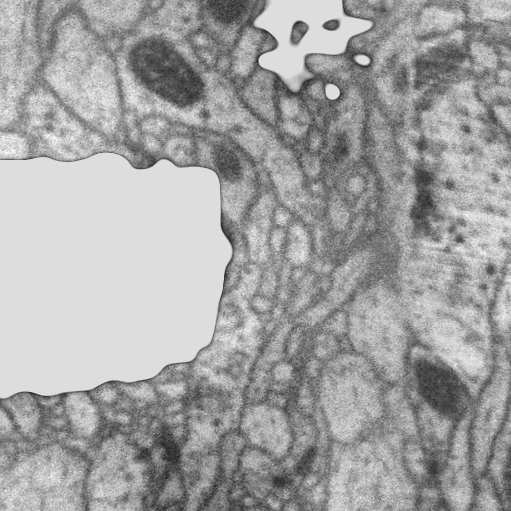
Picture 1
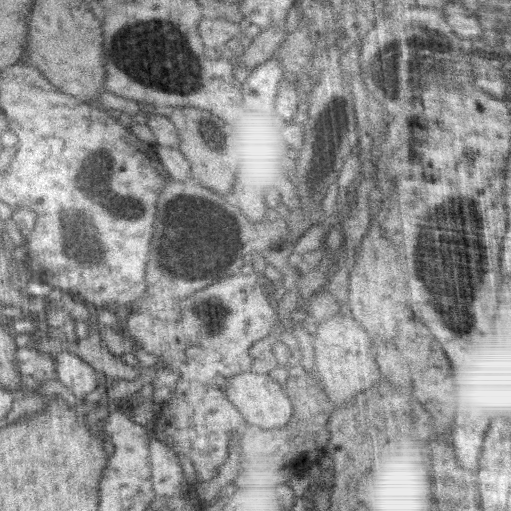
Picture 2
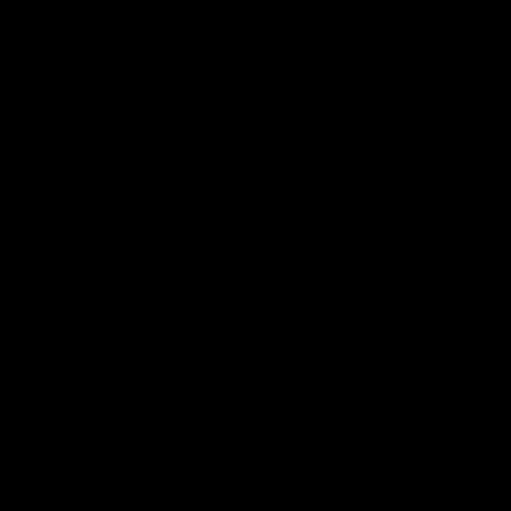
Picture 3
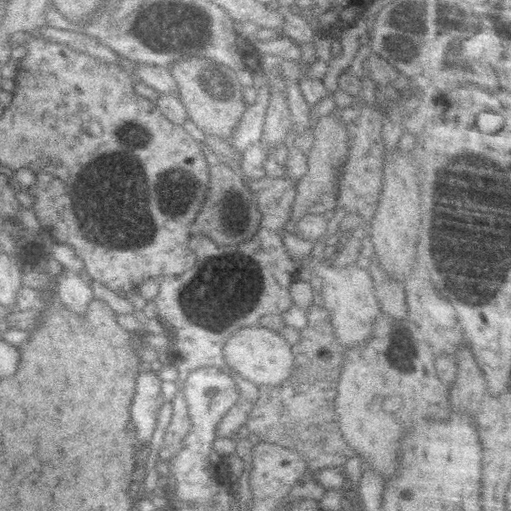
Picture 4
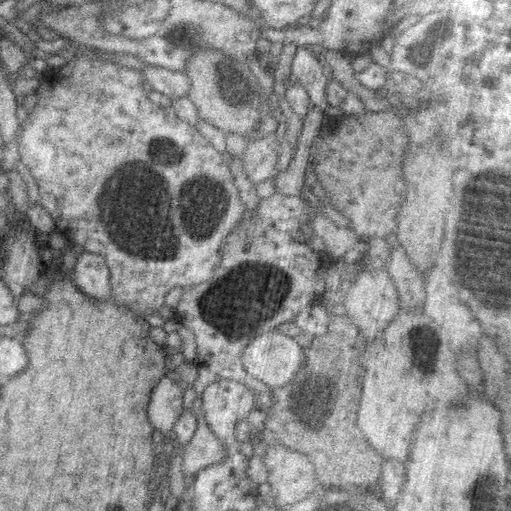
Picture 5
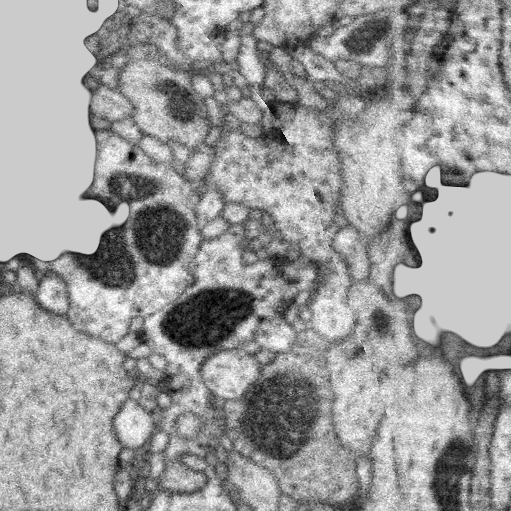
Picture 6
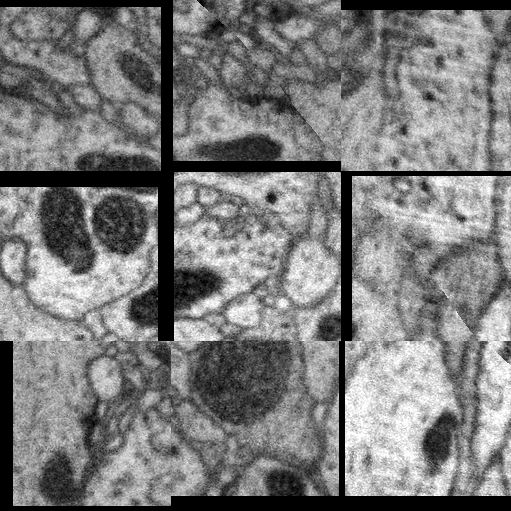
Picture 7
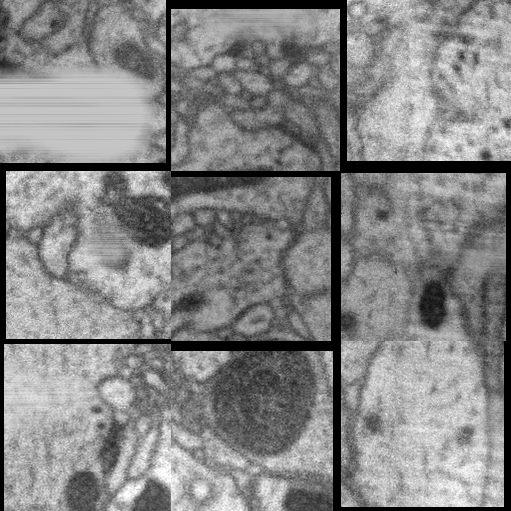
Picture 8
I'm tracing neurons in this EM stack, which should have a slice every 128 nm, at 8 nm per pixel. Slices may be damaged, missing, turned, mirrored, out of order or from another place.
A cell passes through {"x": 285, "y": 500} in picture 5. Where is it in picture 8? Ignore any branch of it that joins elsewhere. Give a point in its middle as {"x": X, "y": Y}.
{"x": 216, "y": 450}

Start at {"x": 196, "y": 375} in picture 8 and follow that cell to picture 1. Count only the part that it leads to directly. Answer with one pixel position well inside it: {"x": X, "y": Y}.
{"x": 265, "y": 426}

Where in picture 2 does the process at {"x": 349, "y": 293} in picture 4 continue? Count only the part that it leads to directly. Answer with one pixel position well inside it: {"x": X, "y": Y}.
{"x": 345, "y": 363}

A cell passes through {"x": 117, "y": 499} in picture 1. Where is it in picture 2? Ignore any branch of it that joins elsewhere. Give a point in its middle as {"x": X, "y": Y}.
{"x": 126, "y": 491}

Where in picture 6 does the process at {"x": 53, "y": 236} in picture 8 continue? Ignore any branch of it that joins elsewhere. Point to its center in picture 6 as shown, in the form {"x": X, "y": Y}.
{"x": 53, "y": 294}

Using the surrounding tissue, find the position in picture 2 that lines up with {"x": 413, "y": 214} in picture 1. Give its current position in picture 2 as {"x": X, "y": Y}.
{"x": 410, "y": 194}

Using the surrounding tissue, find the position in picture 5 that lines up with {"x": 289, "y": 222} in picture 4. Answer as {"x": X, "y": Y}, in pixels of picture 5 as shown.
{"x": 312, "y": 237}

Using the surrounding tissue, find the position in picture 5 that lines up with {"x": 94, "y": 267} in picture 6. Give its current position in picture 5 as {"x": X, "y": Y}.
{"x": 133, "y": 236}

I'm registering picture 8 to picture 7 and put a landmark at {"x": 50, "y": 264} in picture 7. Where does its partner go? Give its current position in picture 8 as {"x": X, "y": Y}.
{"x": 89, "y": 266}

